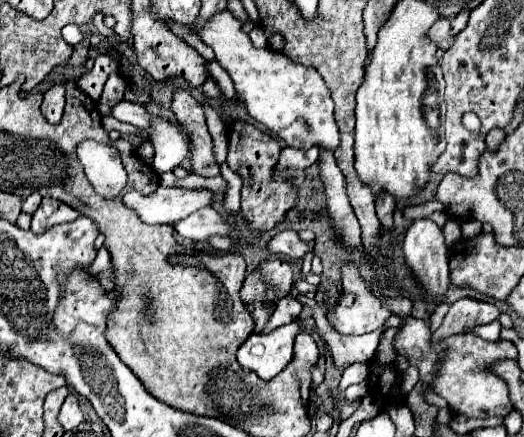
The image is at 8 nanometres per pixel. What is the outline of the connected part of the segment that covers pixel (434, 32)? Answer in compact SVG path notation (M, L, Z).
M438 19L430 29L428 29L428 39L438 47L438 49L448 49L450 47L450 37L448 37L448 31L450 31L450 21L448 19Z

